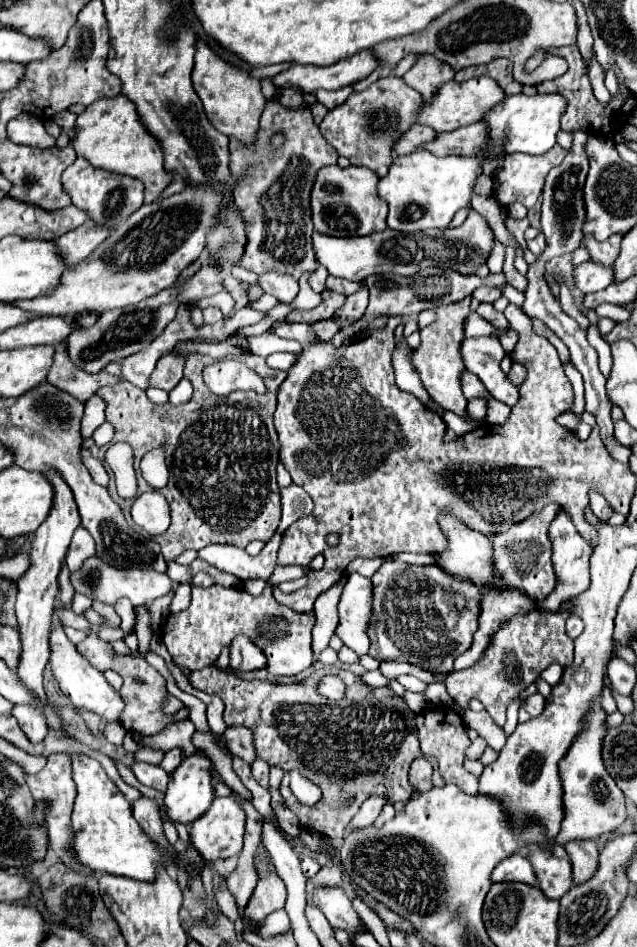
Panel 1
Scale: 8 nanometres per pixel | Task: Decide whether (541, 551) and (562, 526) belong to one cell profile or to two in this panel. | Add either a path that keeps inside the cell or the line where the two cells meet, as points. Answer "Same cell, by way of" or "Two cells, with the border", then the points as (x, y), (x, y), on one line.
Two cells, with the border (537, 602), (544, 600), (557, 587), (557, 575), (552, 561), (553, 547), (548, 533), (550, 525), (557, 517), (561, 508)

